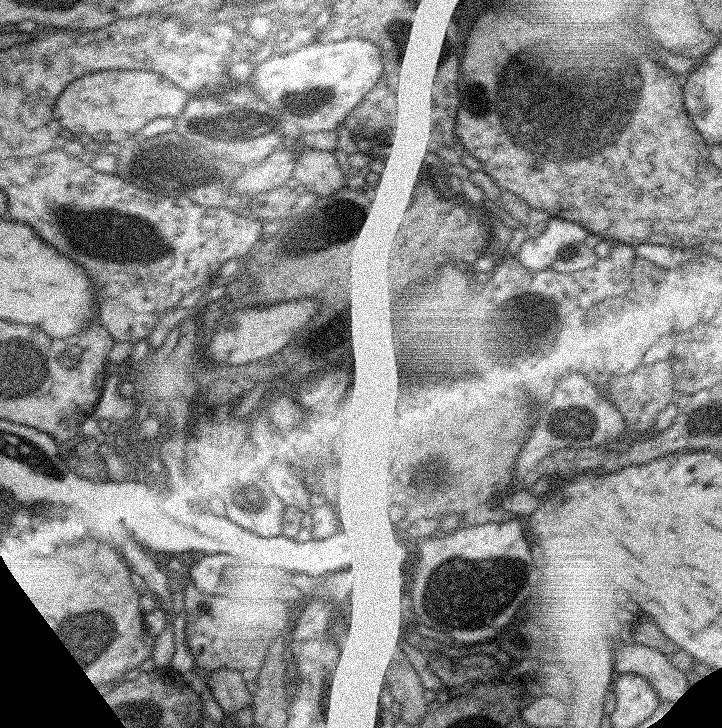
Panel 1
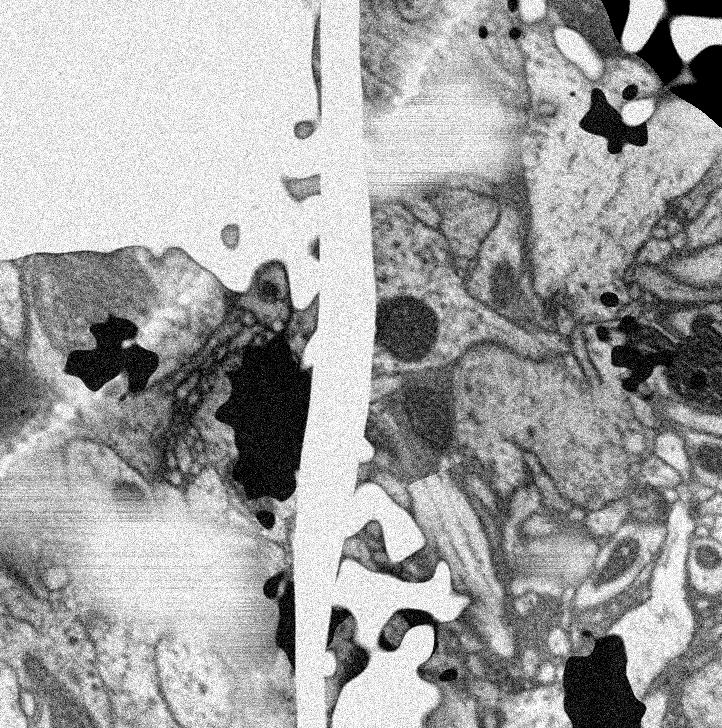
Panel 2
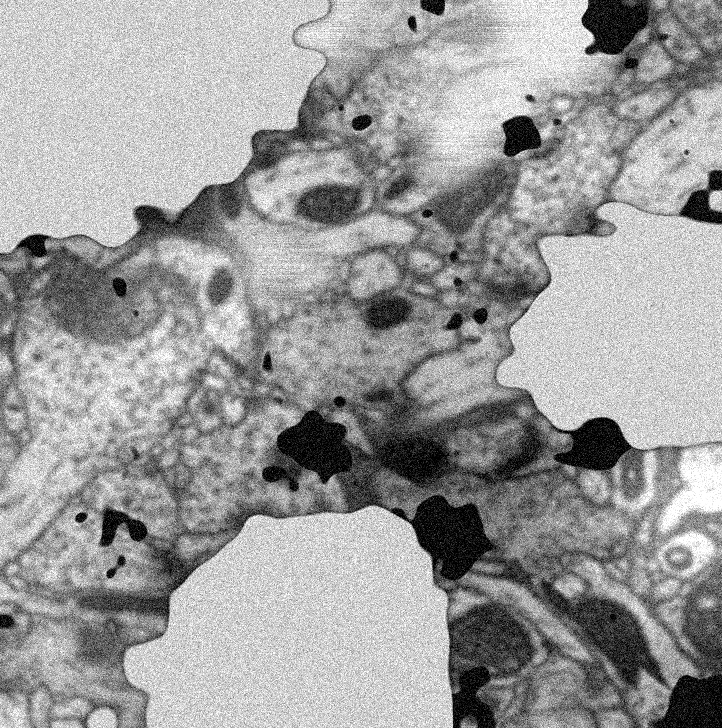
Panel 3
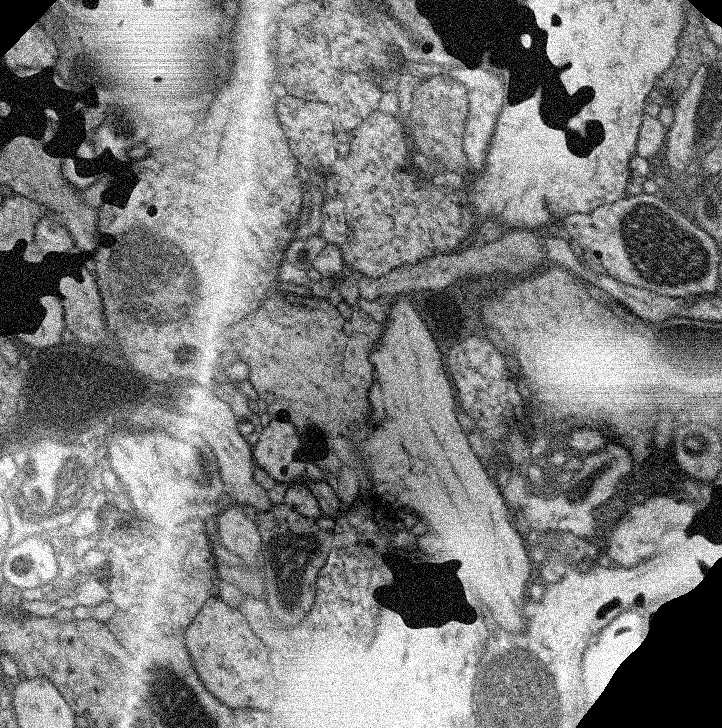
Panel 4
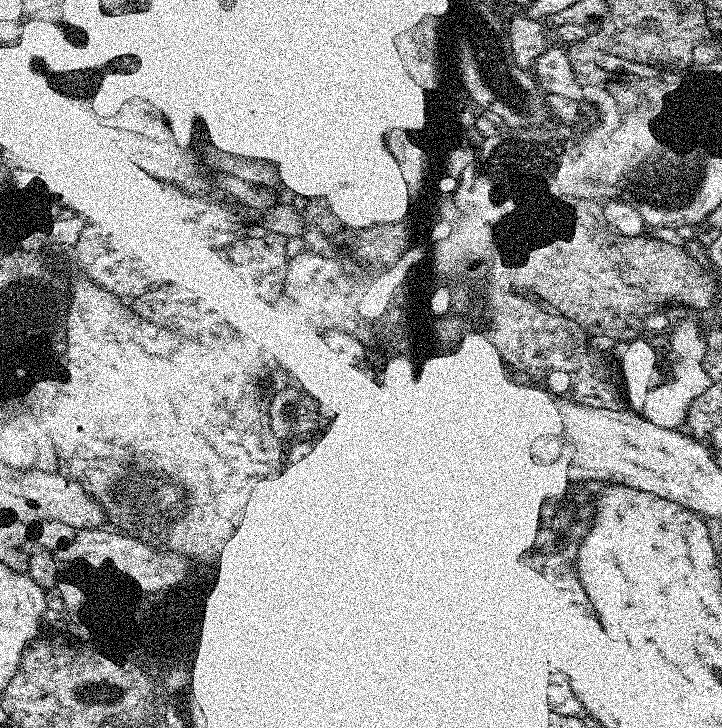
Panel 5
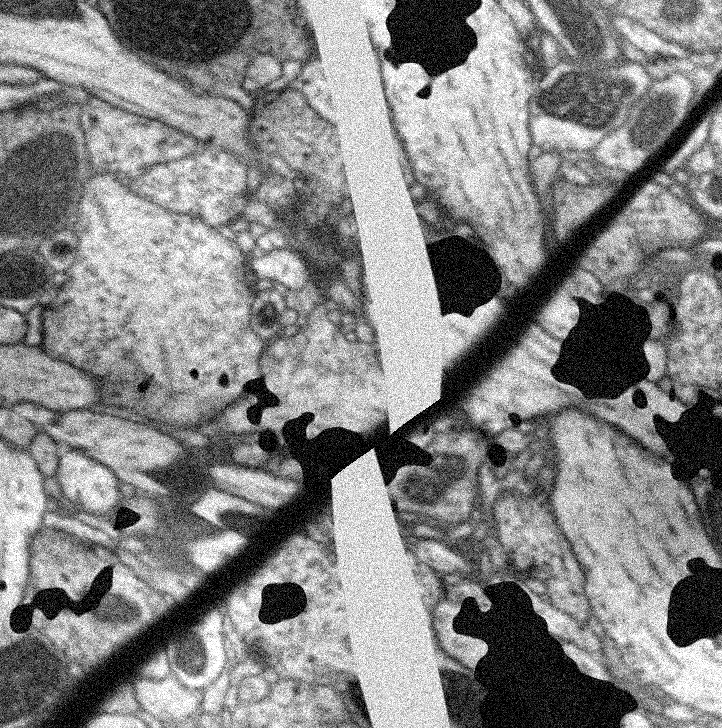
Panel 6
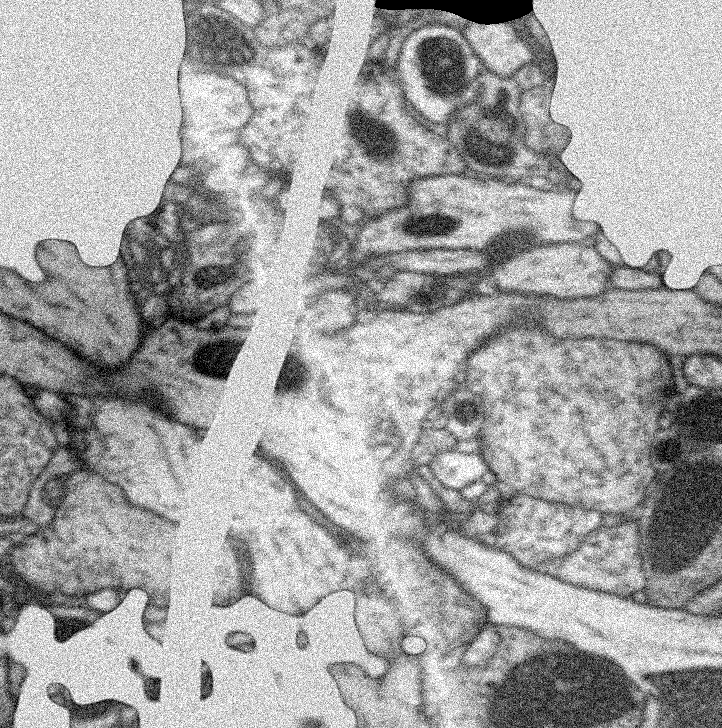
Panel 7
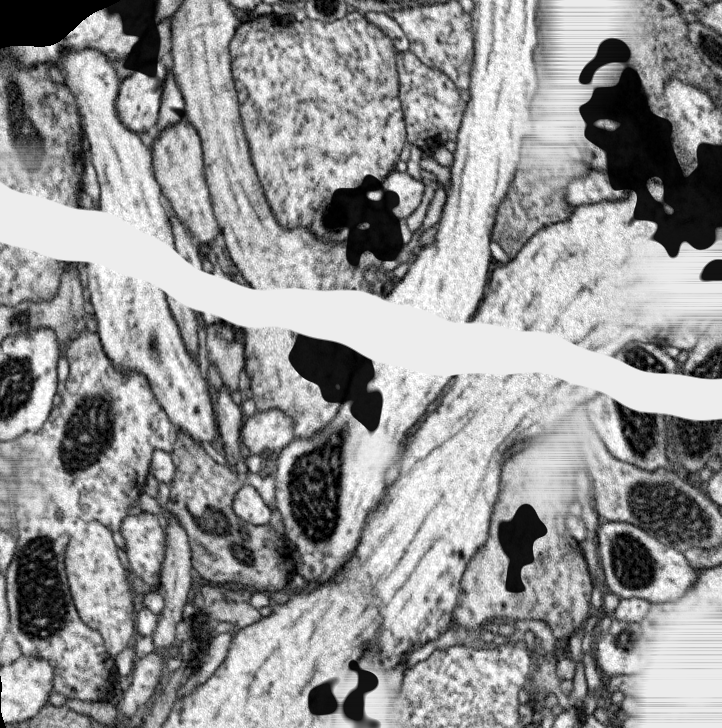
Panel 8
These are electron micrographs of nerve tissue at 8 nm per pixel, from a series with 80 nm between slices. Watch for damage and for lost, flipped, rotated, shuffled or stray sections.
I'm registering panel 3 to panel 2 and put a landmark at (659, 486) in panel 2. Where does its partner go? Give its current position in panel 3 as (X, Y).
(592, 557)

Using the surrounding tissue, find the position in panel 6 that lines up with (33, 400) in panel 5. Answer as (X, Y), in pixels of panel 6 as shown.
(44, 269)

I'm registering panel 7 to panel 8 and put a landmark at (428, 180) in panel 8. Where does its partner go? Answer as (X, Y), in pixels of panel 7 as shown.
(464, 501)

